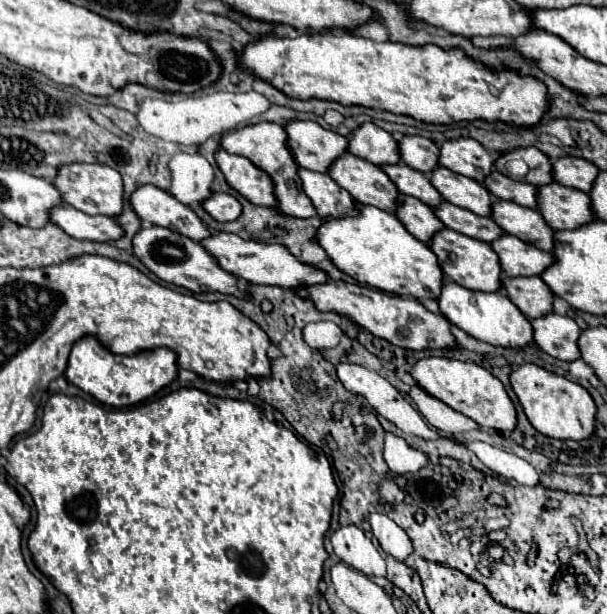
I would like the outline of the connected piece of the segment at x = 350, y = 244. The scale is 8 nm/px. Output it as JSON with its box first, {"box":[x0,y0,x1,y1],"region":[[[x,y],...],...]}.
{"box":[316,205,444,301],"region":[[[360,205],[360,215],[356,217],[326,219],[318,229],[316,239],[332,257],[334,265],[358,283],[394,295],[412,295],[418,301],[440,297],[444,271],[440,271],[440,263],[436,263],[436,255],[432,255],[432,249],[426,243],[412,239],[412,235],[400,227],[400,219],[396,219],[396,215],[370,205]]]}

